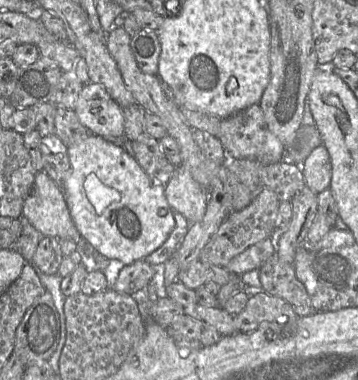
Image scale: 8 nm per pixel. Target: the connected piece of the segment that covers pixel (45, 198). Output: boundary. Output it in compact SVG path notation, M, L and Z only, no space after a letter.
M37 171L33 188L24 201L22 215L24 215L31 225L33 225L42 235L66 238L74 241L77 244L76 251L78 251L81 256L86 254L89 259L93 259L97 265L97 270L102 271L106 276L108 288L114 286L120 270L125 264L120 260L108 259L103 256L79 233L70 216L63 193L46 171Z

